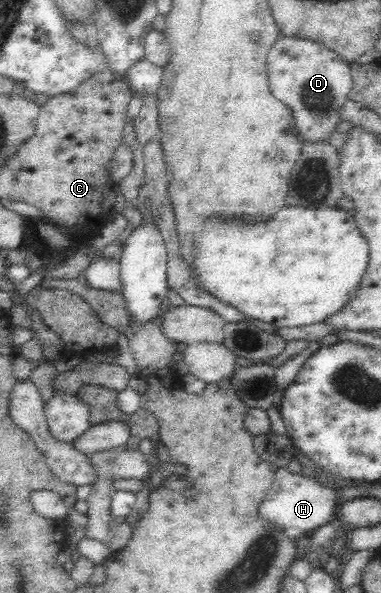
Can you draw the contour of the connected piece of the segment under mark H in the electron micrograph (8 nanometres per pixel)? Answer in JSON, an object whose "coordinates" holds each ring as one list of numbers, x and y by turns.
{"coordinates":[[282,466,275,472,274,484,270,492,266,493,264,501,258,505,255,515,289,535,310,535,316,528,328,524,332,519,332,512,338,502,336,491,337,489,326,486,318,478,306,477,302,473,290,474]]}

